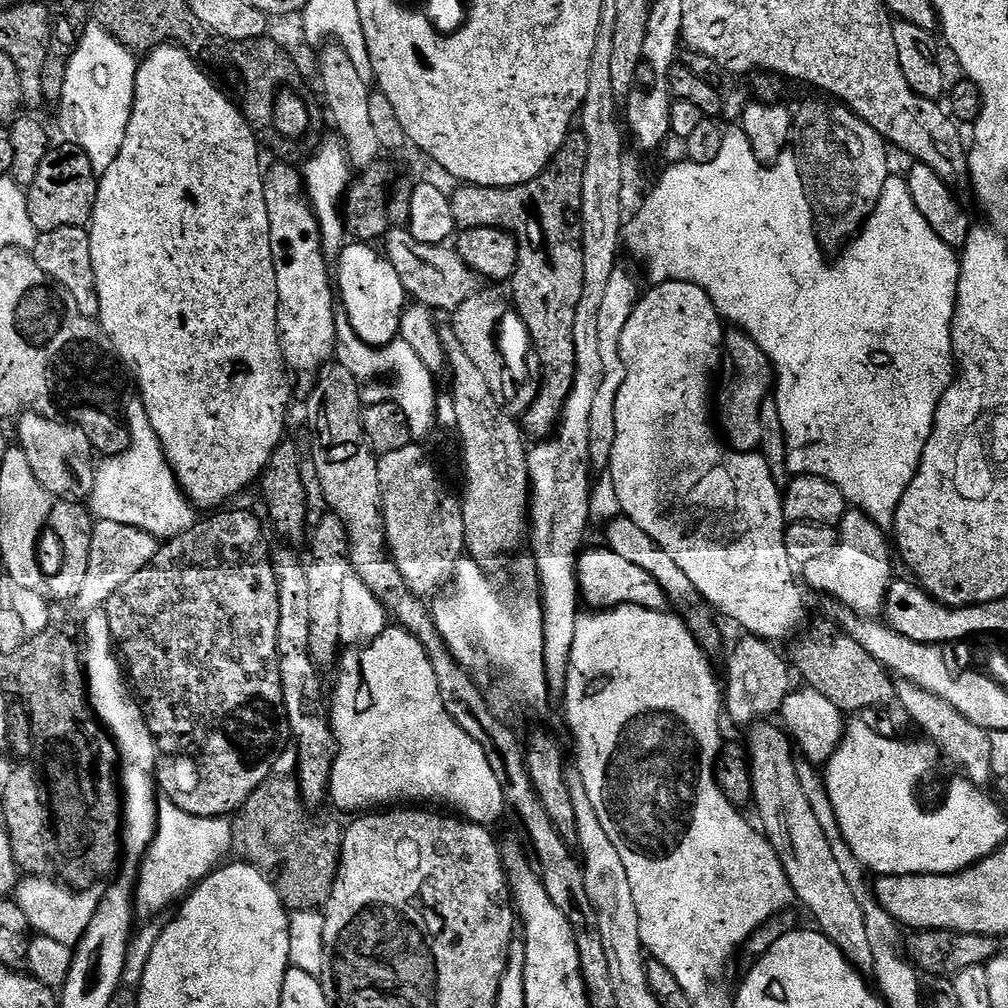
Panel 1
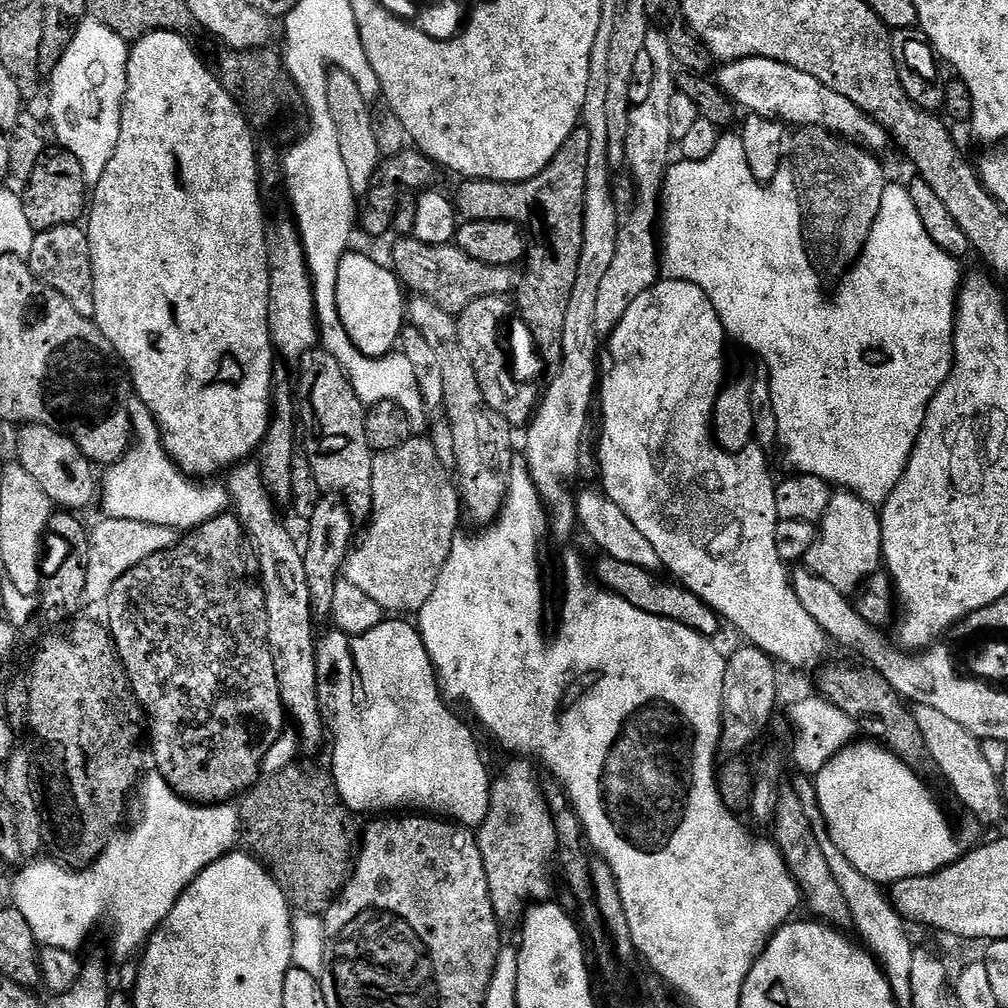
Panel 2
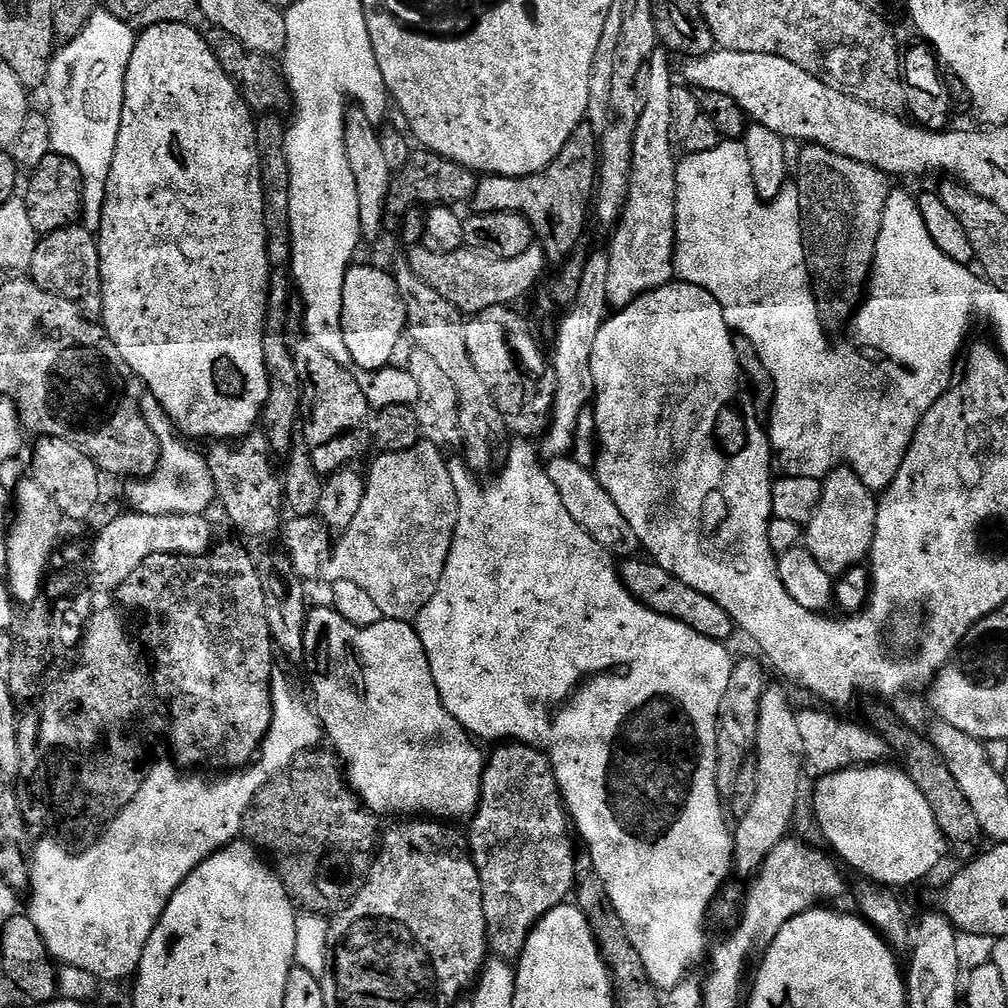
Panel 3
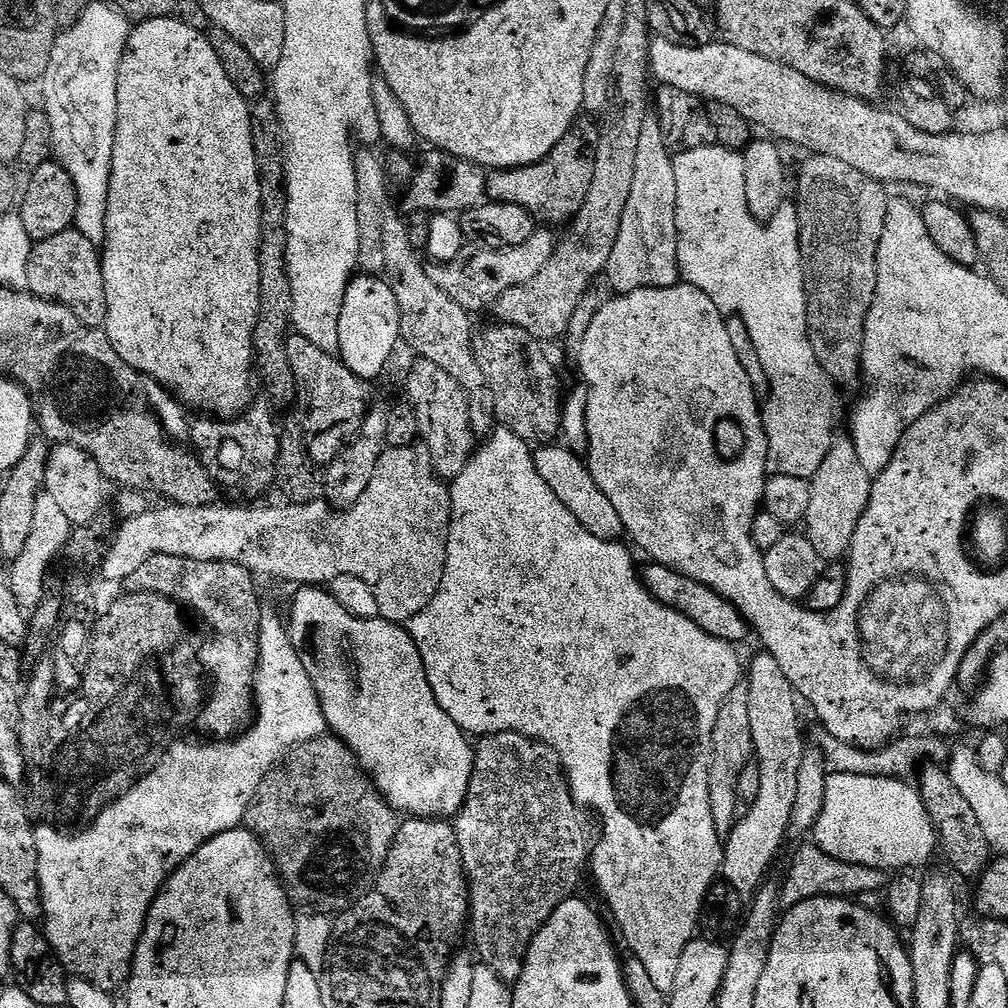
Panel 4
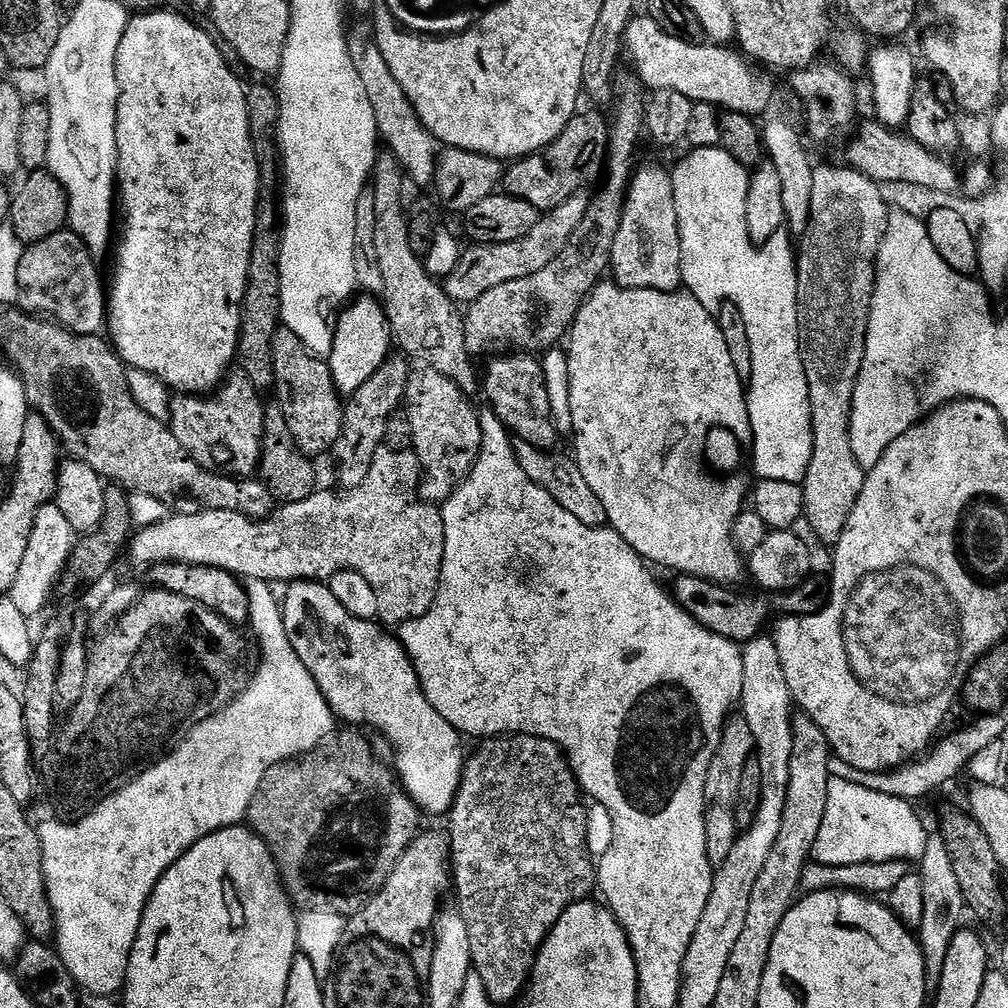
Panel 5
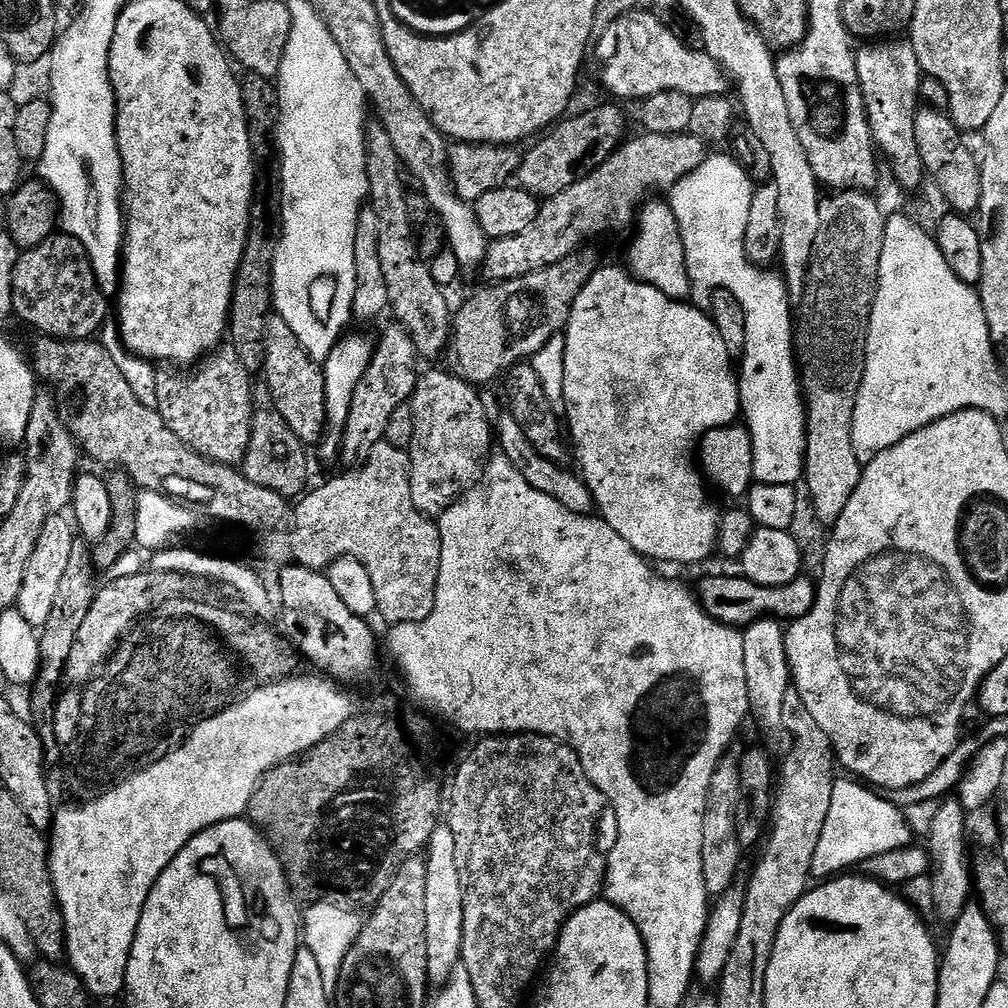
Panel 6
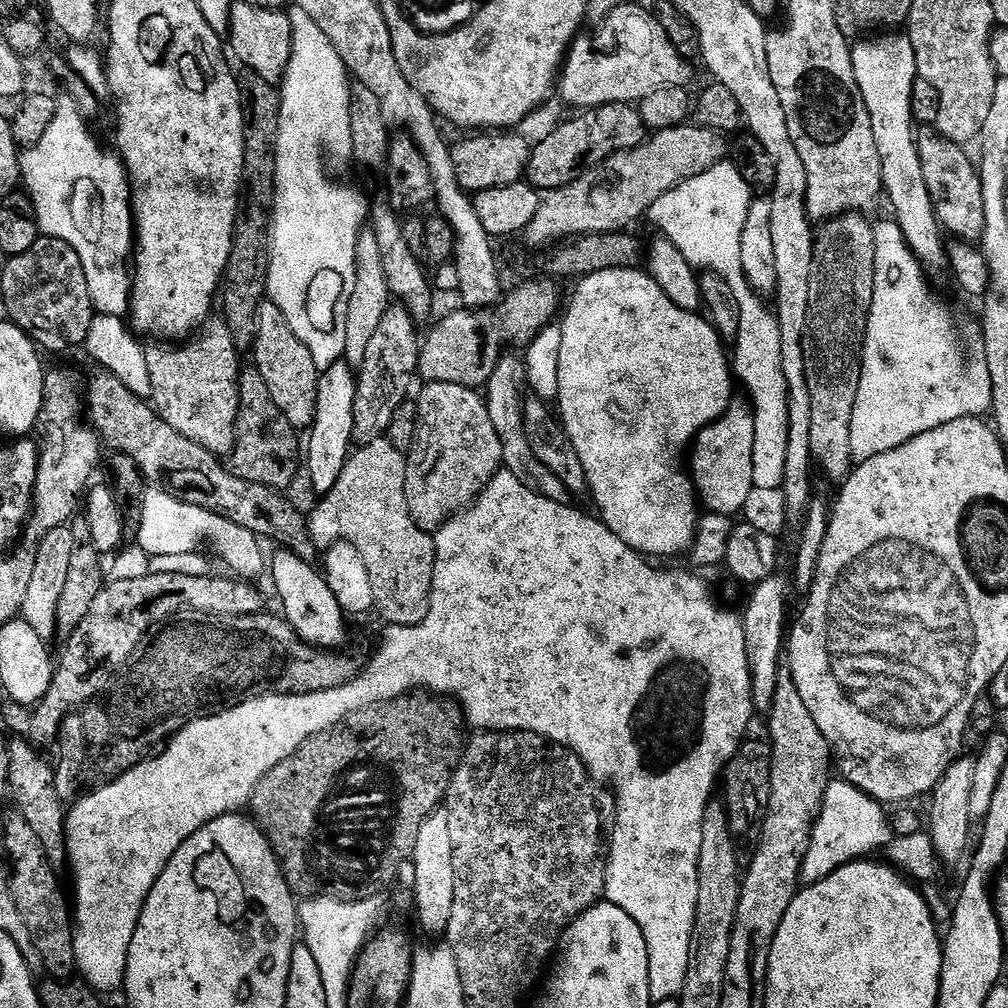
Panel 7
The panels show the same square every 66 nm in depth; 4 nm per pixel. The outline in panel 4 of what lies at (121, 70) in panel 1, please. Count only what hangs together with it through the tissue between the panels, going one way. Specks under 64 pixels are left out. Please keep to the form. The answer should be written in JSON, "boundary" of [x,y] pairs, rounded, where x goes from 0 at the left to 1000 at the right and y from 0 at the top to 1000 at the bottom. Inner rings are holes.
{"boundary":[[[91,2],[71,28],[61,31],[46,69],[42,109],[52,122],[55,158],[73,177],[77,188],[76,230],[97,244],[103,240],[105,200],[111,172],[117,113],[117,69],[127,48],[129,21],[110,4]]]}

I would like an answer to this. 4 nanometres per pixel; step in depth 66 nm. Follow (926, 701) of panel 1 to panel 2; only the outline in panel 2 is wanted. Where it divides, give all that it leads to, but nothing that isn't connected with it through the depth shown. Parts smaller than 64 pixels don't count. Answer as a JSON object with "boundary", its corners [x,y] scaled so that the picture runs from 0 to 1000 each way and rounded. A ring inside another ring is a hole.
{"boundary":[[[918,698],[908,699],[911,724],[919,732],[919,744],[923,744],[925,757],[940,773],[948,790],[976,817],[988,817],[996,810],[996,790],[992,787],[993,771],[988,770],[985,761],[978,756],[973,735],[963,730],[950,716],[938,712],[932,704]]]}

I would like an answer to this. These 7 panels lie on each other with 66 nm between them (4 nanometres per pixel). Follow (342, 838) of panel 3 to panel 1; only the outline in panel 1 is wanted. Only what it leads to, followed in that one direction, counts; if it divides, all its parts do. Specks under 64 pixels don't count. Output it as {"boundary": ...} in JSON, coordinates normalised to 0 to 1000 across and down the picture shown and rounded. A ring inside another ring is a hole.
{"boundary":[[[268,772],[233,807],[230,813],[230,839],[241,856],[252,859],[272,879],[283,902],[313,905],[331,883],[337,862],[338,822],[316,817],[298,790],[293,773]]]}

